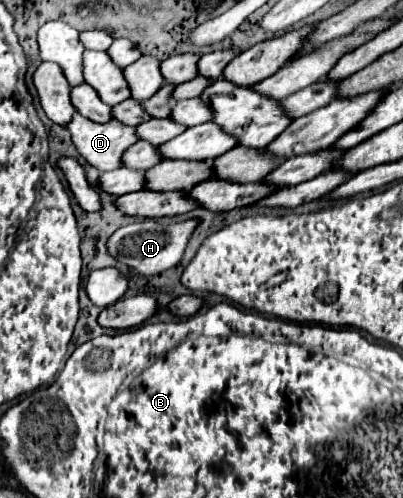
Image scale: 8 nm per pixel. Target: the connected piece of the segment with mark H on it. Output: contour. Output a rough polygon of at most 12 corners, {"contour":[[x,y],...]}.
{"contour":[[142,219],[106,247],[144,277],[178,265],[196,221]]}

